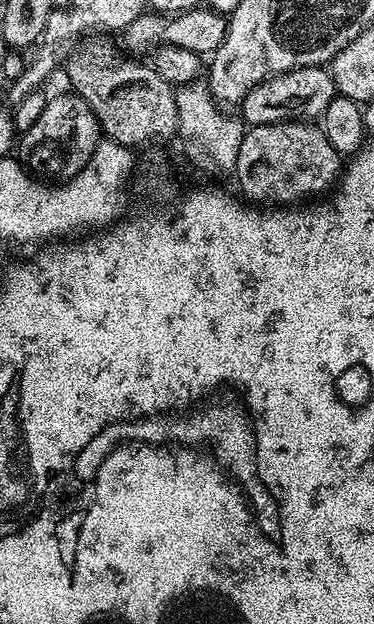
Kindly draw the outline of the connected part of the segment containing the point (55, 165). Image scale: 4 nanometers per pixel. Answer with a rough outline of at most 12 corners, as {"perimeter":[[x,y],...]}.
{"perimeter":[[51,96],[20,137],[30,172],[65,183],[103,136],[86,100]]}

